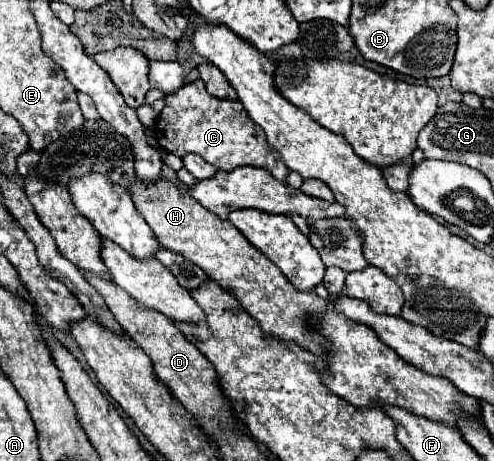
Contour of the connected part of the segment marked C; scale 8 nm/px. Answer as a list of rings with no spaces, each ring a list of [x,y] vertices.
[[[201,80],[187,84],[181,88],[181,92],[165,96],[165,108],[159,114],[155,138],[165,152],[171,152],[179,158],[185,154],[199,154],[219,170],[259,166],[269,170],[277,180],[285,180],[289,174],[289,168],[283,164],[281,156],[277,156],[277,152],[265,144],[261,128],[257,128],[257,124],[245,116],[243,104],[239,100],[219,100],[209,96]]]

